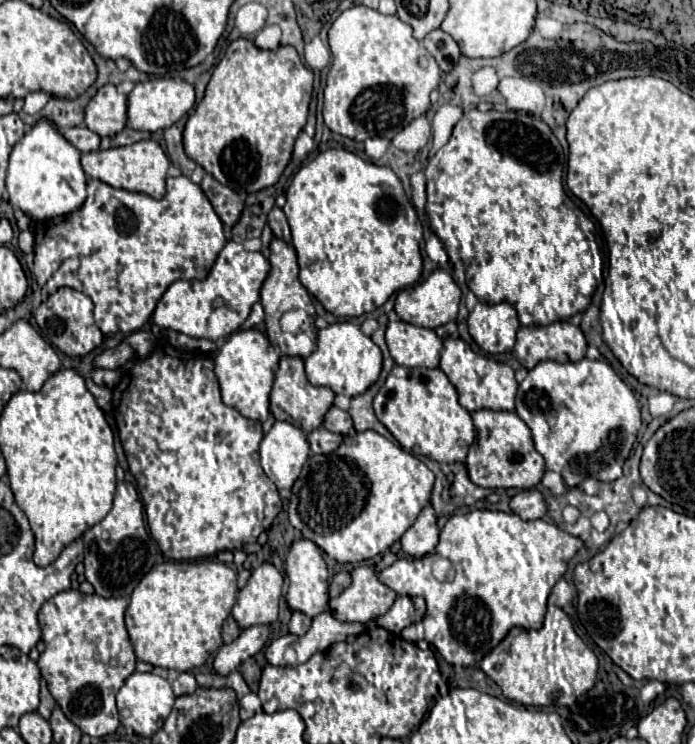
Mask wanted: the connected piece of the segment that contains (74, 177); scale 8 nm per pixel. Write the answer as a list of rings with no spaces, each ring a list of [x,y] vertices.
[[[40,119],[10,153],[6,189],[12,207],[22,209],[34,221],[76,211],[86,199],[86,175],[80,165],[80,151],[58,133],[52,121]]]

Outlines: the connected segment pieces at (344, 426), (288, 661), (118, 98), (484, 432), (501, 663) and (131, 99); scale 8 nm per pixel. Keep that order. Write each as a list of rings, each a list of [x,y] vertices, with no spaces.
[[[330,407],[326,417],[324,417],[324,423],[322,423],[324,429],[332,431],[332,433],[340,433],[340,435],[346,435],[350,429],[352,429],[352,419],[348,415],[348,411],[342,411],[338,407]]]
[[[328,611],[316,615],[312,619],[312,627],[308,629],[306,635],[298,637],[298,635],[284,635],[276,641],[272,641],[272,645],[266,649],[266,659],[272,665],[300,665],[304,661],[308,661],[310,655],[314,655],[320,649],[326,649],[326,641],[328,637],[334,641],[344,641],[348,635],[362,635],[366,631],[366,623],[346,623],[346,633],[342,633],[342,623],[340,625],[332,625],[332,621],[336,621],[334,617],[326,617],[330,615]]]
[[[104,85],[96,91],[96,95],[88,101],[86,109],[84,109],[84,123],[90,131],[98,133],[100,137],[106,135],[116,135],[126,127],[126,95],[118,93],[118,89],[114,85]]]
[[[480,409],[472,413],[476,439],[466,457],[466,469],[478,487],[488,489],[532,489],[540,483],[546,467],[540,453],[534,449],[528,425],[516,415],[516,411],[492,411]]]
[[[561,578],[549,595],[548,613],[546,613],[544,625],[536,631],[514,627],[480,661],[480,669],[502,689],[502,693],[510,701],[522,703],[526,707],[572,705],[582,693],[594,687],[598,659],[588,649],[588,645],[574,633],[574,627],[568,615],[559,606],[569,604],[573,597],[573,587]]]
[[[150,79],[136,83],[128,95],[128,125],[140,131],[158,131],[174,125],[182,115],[186,115],[194,105],[194,87],[186,81],[176,79]]]

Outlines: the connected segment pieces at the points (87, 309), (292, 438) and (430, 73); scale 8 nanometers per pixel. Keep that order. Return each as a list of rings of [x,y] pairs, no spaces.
[[[62,287],[54,295],[50,295],[48,301],[34,311],[34,319],[36,319],[38,327],[40,327],[40,333],[54,347],[58,347],[62,353],[66,353],[70,357],[86,355],[86,353],[94,351],[96,347],[100,347],[102,341],[104,341],[102,331],[94,323],[92,299],[88,295],[84,295],[82,291],[76,291],[72,287]]]
[[[276,421],[260,445],[260,463],[278,489],[290,489],[310,455],[304,431],[286,421]]]
[[[364,5],[340,13],[328,31],[334,65],[324,87],[324,123],[344,137],[392,139],[430,107],[430,93],[438,87],[436,59],[414,39],[412,27],[396,15],[384,15]]]

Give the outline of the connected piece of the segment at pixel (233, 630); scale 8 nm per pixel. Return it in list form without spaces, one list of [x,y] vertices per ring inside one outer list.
[[[230,615],[230,617],[224,621],[224,625],[222,625],[222,639],[224,639],[224,643],[232,643],[238,635],[240,635],[240,627],[238,627],[238,623],[234,621],[234,617]]]

